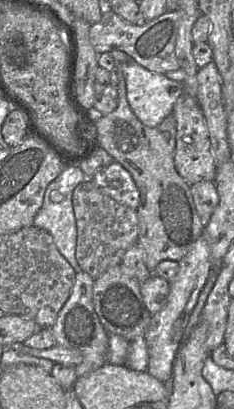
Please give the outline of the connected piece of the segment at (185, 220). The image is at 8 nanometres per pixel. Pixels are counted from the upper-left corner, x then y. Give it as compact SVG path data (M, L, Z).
M118 71L118 77L118 105L108 115L96 116L95 126L99 147L131 174L139 190L137 245L144 251L148 271L154 274L161 261L179 262L185 257L203 235L204 225L193 202L190 186L175 168L176 122L173 113L156 127L142 124L130 108L122 72Z

